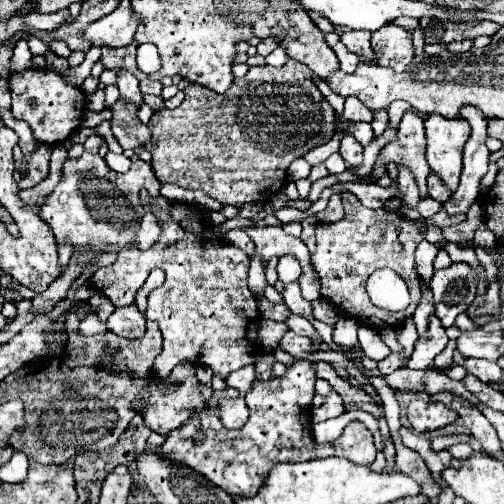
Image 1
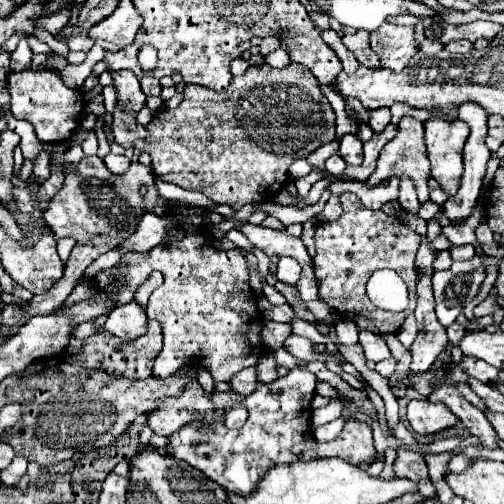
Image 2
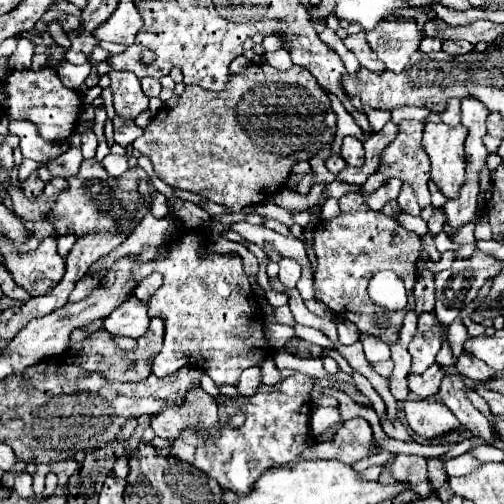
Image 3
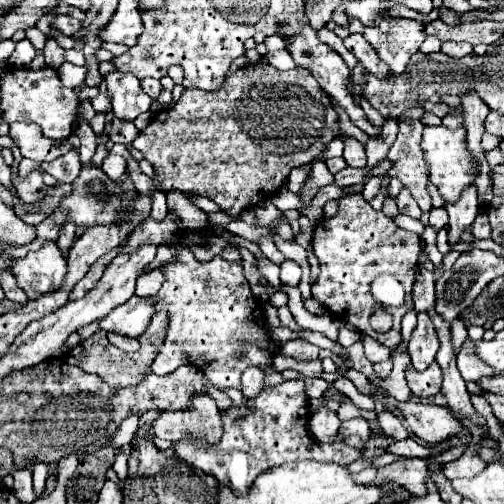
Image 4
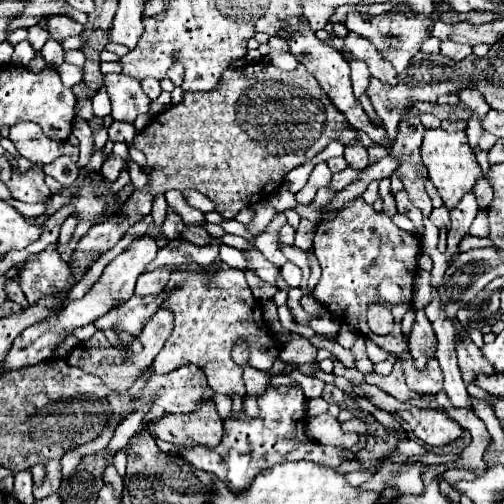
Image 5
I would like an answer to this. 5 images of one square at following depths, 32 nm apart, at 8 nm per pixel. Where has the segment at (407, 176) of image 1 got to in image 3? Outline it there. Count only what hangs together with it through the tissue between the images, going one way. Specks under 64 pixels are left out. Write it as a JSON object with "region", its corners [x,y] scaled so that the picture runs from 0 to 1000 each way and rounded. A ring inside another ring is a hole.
{"region":[[[798,365],[794,389],[790,389],[790,405],[794,405],[794,417],[806,421],[806,425],[817,425],[817,429],[833,425],[833,409],[829,409],[825,389],[821,389],[813,365]]]}

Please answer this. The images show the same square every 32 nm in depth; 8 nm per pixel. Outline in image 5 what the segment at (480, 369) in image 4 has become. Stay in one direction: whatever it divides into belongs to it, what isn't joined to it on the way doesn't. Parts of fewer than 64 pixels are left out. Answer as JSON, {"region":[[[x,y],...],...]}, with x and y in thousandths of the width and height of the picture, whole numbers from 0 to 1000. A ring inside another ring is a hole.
{"region":[[[921,667],[921,675],[909,683],[905,698],[909,698],[909,726],[913,726],[925,766],[937,754],[944,754],[948,742],[968,742],[968,746],[980,742],[980,730],[972,726],[972,718],[964,718],[964,710],[952,702],[948,687],[929,667]]]}

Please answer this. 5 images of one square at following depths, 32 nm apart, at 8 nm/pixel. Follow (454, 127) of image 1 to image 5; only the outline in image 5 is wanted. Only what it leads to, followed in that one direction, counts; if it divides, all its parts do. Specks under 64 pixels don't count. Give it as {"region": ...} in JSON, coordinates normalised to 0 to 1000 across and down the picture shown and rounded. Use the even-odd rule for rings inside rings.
{"region":[[[845,254],[837,278],[837,317],[849,333],[853,361],[869,373],[869,385],[881,397],[885,413],[901,413],[913,393],[940,373],[944,357],[956,353],[956,337],[940,313],[940,302],[929,290],[921,258],[885,262],[881,254]]]}

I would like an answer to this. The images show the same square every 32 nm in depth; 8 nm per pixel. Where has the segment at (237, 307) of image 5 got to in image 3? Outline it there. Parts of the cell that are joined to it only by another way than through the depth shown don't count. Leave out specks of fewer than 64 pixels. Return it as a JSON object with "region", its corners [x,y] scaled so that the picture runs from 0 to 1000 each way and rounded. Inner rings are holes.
{"region":[[[361,452],[345,476],[333,480],[333,504],[321,508],[310,500],[310,508],[298,520],[270,520],[266,532],[266,560],[274,563],[286,556],[286,544],[298,544],[302,536],[313,536],[325,544],[325,563],[302,583],[302,599],[294,599],[294,627],[317,627],[325,635],[325,679],[321,698],[306,710],[302,738],[310,746],[337,746],[341,738],[353,738],[361,726],[389,726],[397,734],[409,734],[409,742],[437,762],[468,762],[476,738],[492,726],[512,726],[532,702],[536,690],[520,663],[520,631],[516,623],[504,623],[508,591],[496,571],[492,544],[484,540],[480,512],[472,504],[429,504],[413,500],[401,480],[393,480],[393,456],[385,452]]]}

